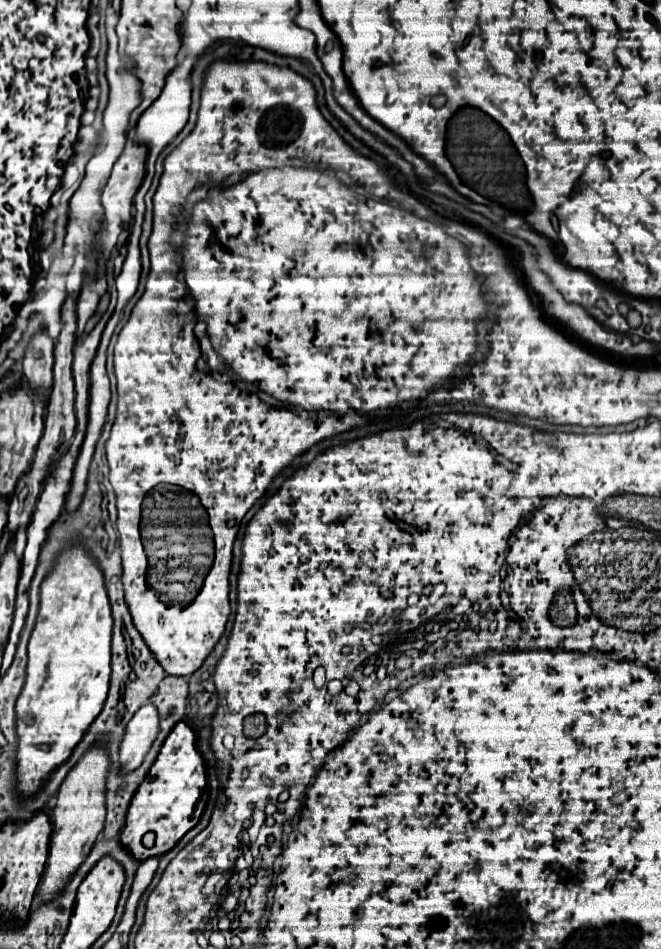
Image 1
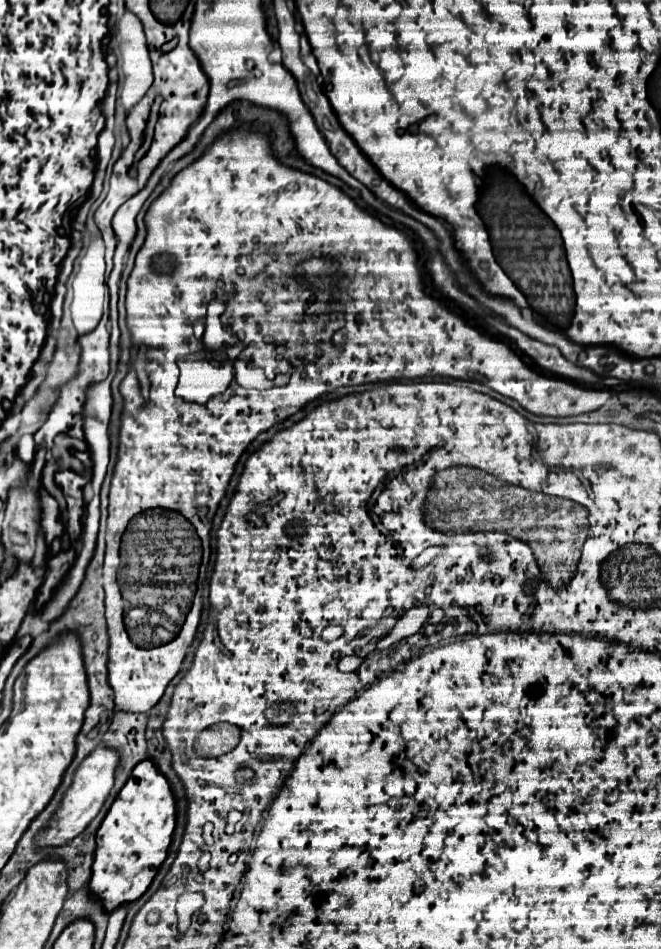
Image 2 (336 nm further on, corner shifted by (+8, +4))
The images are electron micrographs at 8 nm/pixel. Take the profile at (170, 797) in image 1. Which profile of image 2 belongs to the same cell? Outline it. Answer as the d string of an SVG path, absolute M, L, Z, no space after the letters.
M144 760L134 768L96 832L96 854L88 890L100 900L104 912L110 914L138 900L148 890L160 864L166 860L174 826L176 806L170 784L154 770L154 762Z

